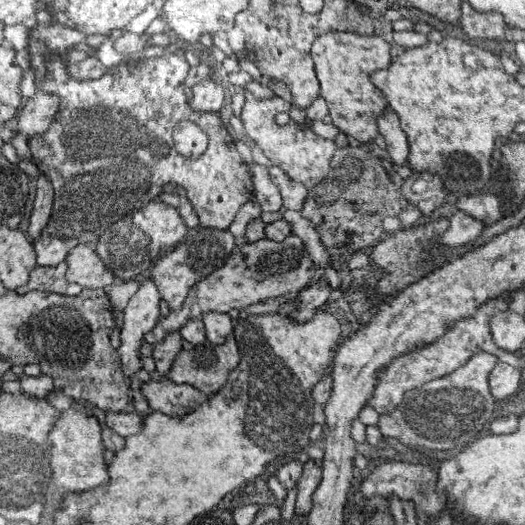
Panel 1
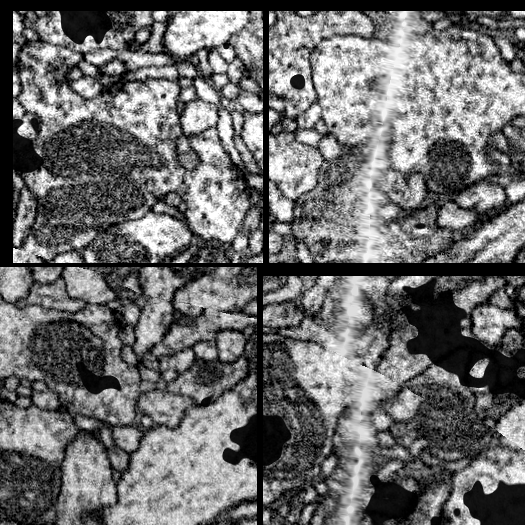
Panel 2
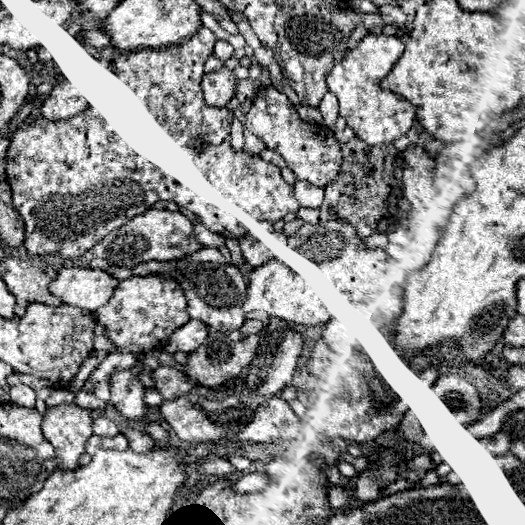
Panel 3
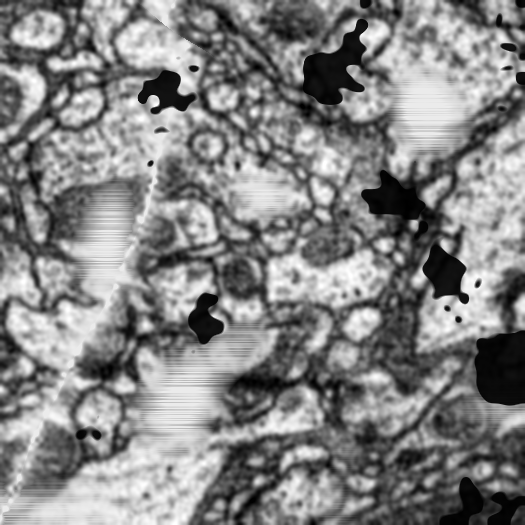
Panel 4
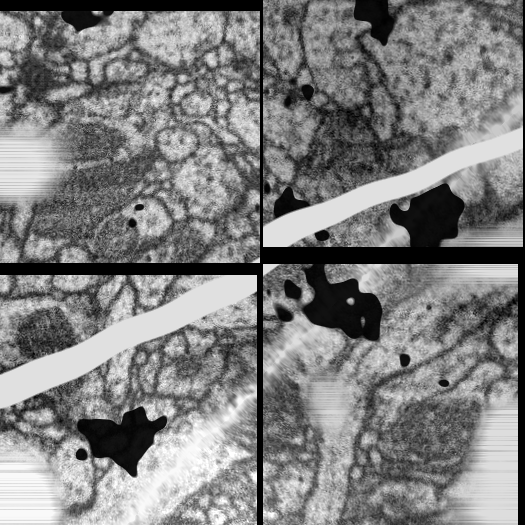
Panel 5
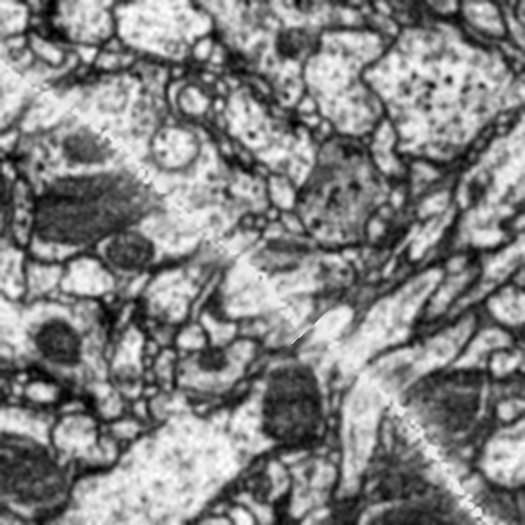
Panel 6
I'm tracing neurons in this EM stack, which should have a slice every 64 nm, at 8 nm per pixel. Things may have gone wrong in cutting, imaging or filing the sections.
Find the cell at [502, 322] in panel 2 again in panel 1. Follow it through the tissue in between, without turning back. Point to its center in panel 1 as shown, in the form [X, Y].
[509, 330]

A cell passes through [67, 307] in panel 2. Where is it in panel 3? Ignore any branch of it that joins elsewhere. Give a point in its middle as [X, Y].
[29, 281]

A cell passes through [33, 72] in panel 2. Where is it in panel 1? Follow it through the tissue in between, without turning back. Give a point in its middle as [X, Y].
[124, 130]

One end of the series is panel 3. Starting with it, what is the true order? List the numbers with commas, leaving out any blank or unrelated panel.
3, 4, 6, 5, 1, 2

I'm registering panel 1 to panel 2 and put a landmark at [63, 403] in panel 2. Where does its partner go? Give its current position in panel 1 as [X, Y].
[52, 387]

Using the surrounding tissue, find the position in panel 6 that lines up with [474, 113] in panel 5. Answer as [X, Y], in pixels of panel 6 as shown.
[465, 135]

